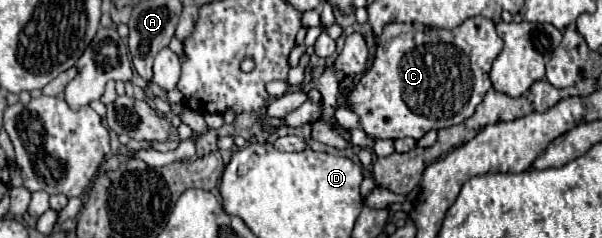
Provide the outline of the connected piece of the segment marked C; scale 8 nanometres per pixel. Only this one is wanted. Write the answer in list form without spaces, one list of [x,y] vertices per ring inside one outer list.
[[[483,16],[467,18],[463,24],[459,24],[453,30],[431,28],[419,22],[387,24],[383,34],[377,40],[373,64],[345,94],[345,104],[349,106],[349,110],[353,110],[359,116],[361,130],[371,140],[387,140],[387,138],[419,140],[429,130],[443,130],[461,124],[469,116],[473,116],[475,108],[481,104],[481,100],[493,86],[489,72],[501,48],[503,48],[503,40],[497,36],[495,24]]]

